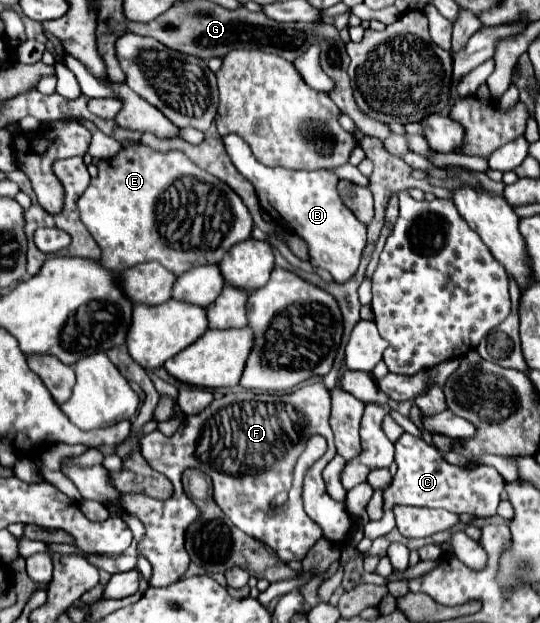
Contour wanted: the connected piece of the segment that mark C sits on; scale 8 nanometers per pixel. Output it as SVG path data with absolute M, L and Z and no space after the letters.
M403 434L403 440L395 444L395 464L397 474L389 490L383 492L383 518L369 521L364 525L364 537L371 541L388 534L395 528L395 506L425 506L425 508L443 508L455 514L473 514L491 518L495 516L499 494L505 486L501 474L491 466L479 466L477 470L465 470L461 466L447 464L435 448L431 448L425 440L415 438L411 434Z

